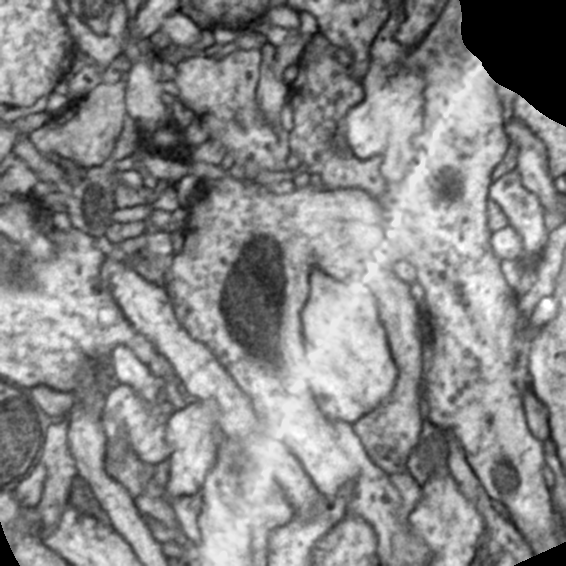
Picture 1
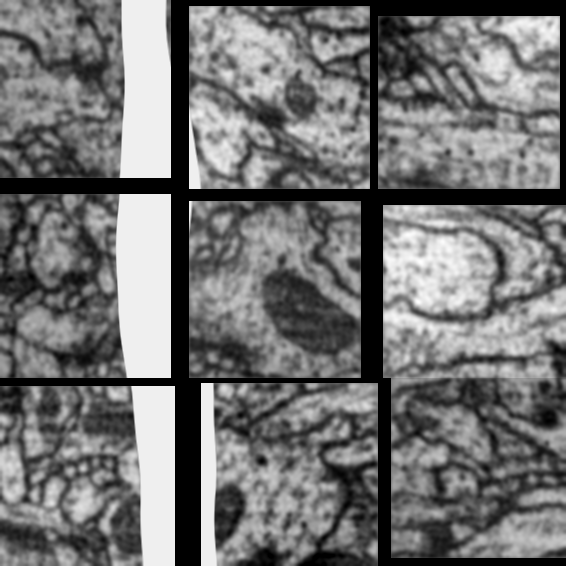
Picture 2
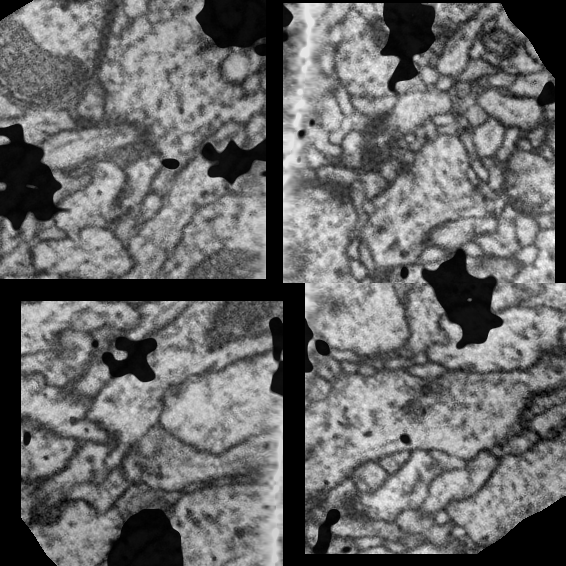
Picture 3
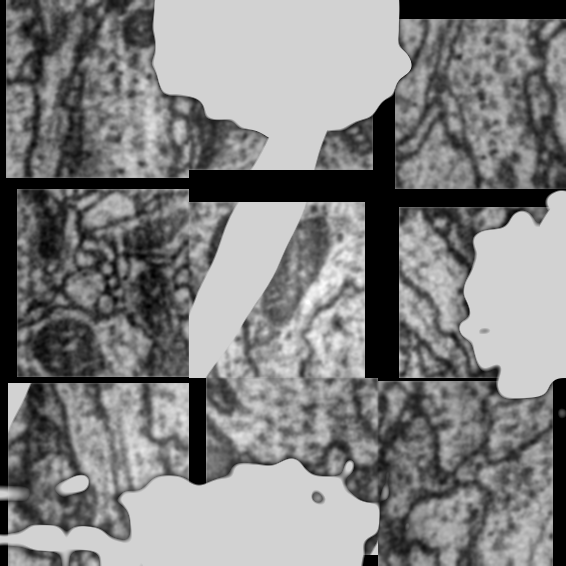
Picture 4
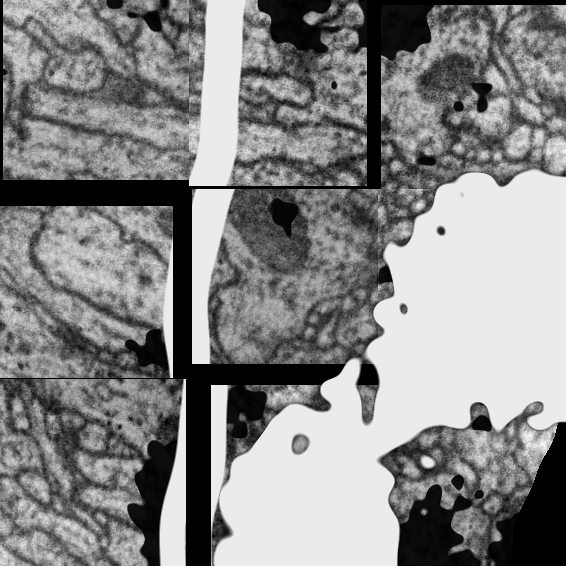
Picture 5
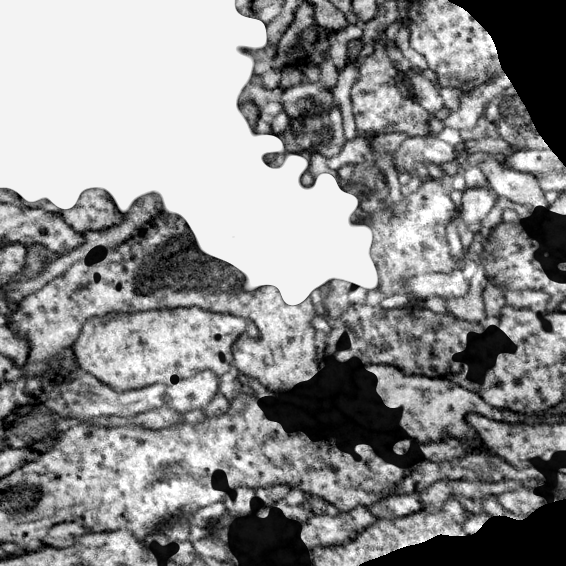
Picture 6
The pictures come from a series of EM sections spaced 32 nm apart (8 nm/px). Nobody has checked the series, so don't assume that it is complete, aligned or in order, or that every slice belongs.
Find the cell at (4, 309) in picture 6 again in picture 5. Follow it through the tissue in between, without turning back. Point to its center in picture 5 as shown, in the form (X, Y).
(26, 58)

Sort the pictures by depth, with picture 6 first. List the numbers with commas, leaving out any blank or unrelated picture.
6, 3, 1, 5, 2, 4

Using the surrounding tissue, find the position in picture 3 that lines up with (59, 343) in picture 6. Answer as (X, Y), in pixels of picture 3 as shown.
(148, 419)

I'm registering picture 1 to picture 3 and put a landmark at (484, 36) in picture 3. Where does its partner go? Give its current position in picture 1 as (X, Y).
(86, 13)

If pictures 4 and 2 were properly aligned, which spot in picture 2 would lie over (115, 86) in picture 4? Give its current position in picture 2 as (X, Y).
(347, 132)

